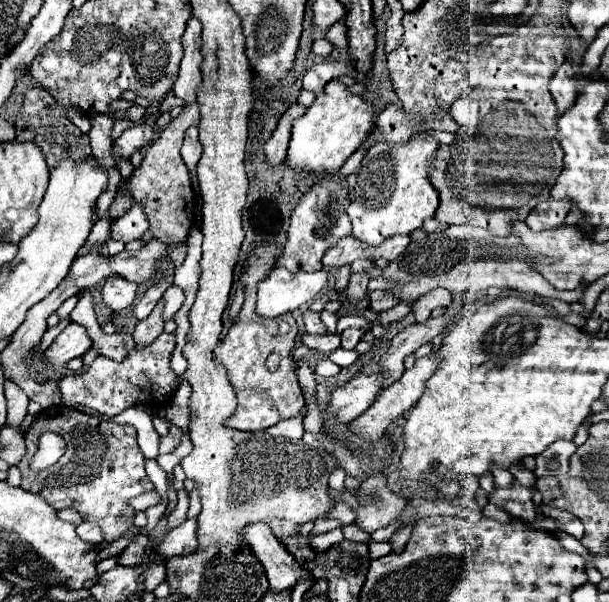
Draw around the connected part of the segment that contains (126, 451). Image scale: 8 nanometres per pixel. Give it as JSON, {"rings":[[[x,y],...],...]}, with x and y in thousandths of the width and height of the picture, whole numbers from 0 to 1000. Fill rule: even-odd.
{"rings":[[[92,673],[59,689],[56,703],[39,723],[39,736],[43,752],[30,769],[39,816],[69,822],[92,846],[122,842],[128,852],[144,859],[144,865],[167,875],[174,902],[197,895],[217,875],[223,849],[210,839],[210,832],[253,812],[250,799],[236,786],[236,756],[227,746],[220,706],[164,699],[161,693],[128,679]],[[76,716],[89,716],[108,733],[108,752],[92,772],[69,782],[53,782],[49,762],[59,752],[62,726]]]}

